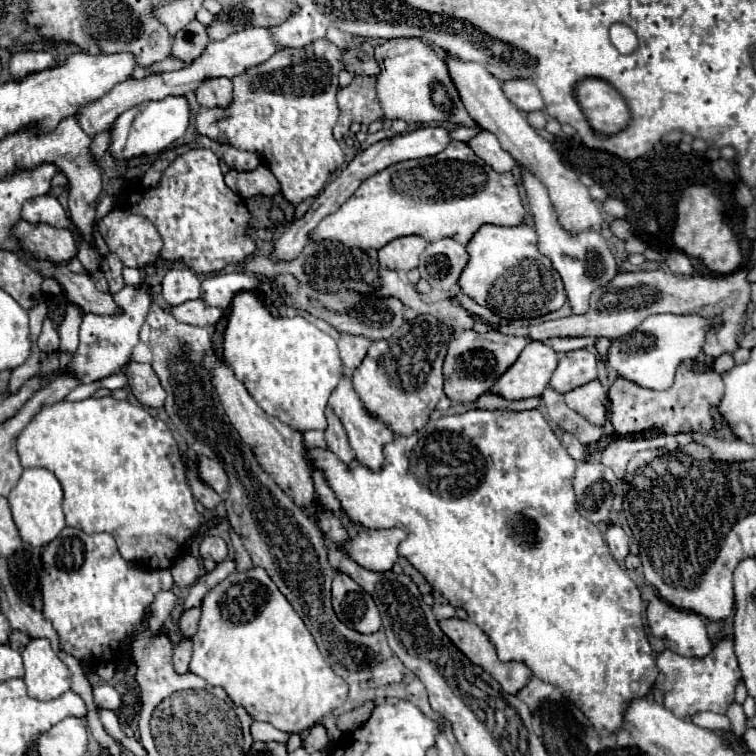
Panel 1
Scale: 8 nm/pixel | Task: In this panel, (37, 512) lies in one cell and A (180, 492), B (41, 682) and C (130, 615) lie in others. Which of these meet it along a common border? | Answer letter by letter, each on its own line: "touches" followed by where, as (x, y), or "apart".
A: touches (60, 486)
B: apart
C: touches (53, 538)

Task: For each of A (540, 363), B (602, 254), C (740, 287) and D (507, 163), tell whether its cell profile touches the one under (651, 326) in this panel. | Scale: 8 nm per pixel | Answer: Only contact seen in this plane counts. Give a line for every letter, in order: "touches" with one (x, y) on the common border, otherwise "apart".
A: apart
B: apart
C: touches (676, 314)
D: apart

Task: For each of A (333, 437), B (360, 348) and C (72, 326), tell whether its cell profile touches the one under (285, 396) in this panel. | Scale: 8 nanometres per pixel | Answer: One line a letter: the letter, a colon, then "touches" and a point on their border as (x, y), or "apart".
A: touches (325, 418)
B: touches (342, 363)
C: apart

